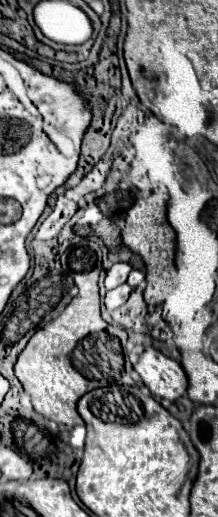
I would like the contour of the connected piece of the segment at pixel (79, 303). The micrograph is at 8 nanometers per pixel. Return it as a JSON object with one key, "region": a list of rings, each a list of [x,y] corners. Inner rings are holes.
{"region":[[[74,237],[72,245],[62,253],[60,261],[64,271],[72,275],[80,291],[68,303],[68,307],[62,311],[58,319],[50,321],[46,327],[38,329],[32,335],[26,349],[20,353],[16,361],[16,377],[22,383],[24,391],[30,395],[34,409],[46,419],[54,421],[60,431],[70,431],[76,425],[84,425],[82,417],[76,413],[76,403],[84,393],[90,391],[90,381],[74,369],[70,353],[80,339],[98,331],[106,331],[108,323],[100,317],[100,297],[98,297],[98,275],[102,271],[100,247],[86,237]]]}

